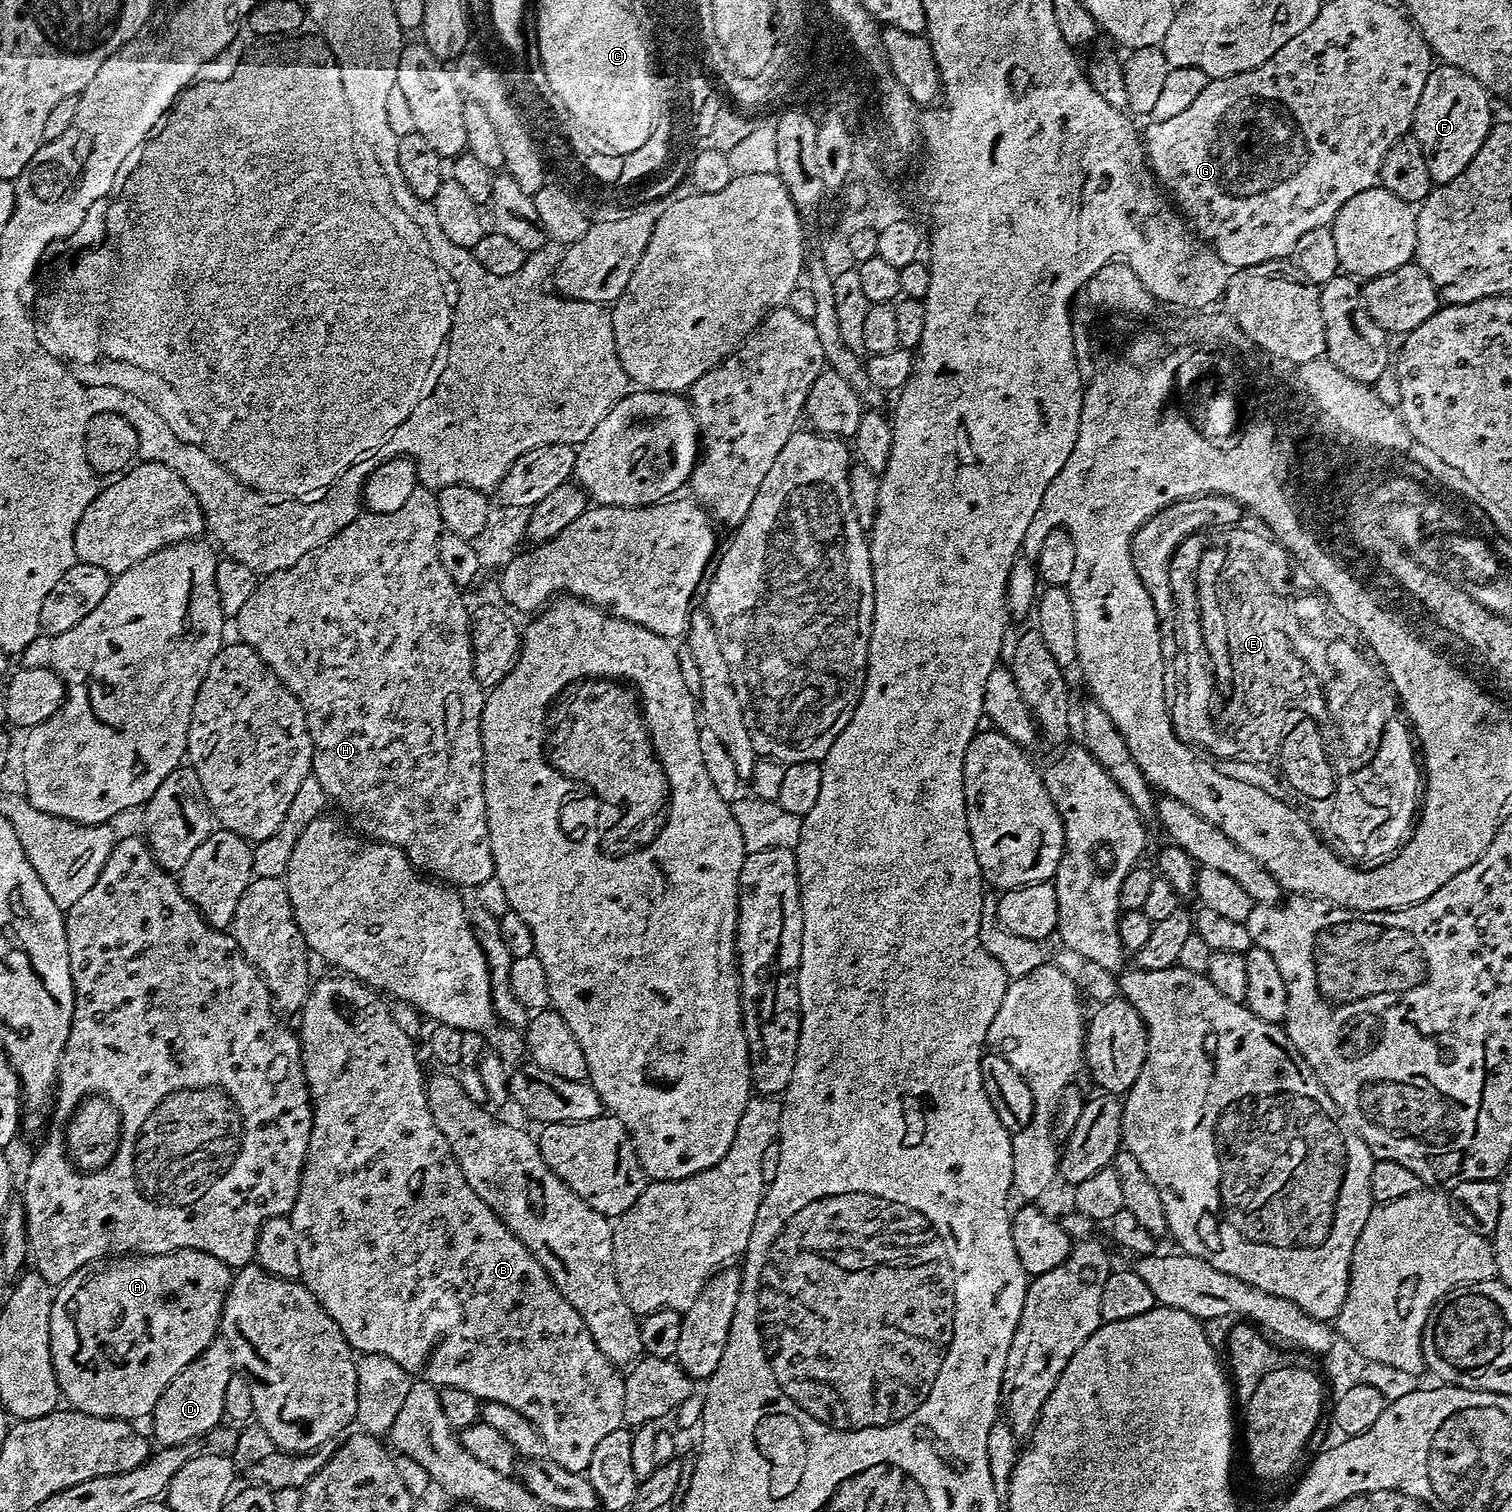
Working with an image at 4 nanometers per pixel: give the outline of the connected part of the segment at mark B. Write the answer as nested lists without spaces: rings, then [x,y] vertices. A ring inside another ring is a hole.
[[[332,975],[336,976],[324,976],[309,987],[304,1007],[298,1013],[300,1057],[312,1099],[312,1129],[296,1201],[290,1213],[294,1238],[298,1240],[299,1279],[310,1290],[310,1294],[314,1294],[326,1314],[334,1318],[338,1330],[342,1330],[346,1342],[357,1353],[365,1356],[382,1354],[398,1362],[398,1366],[402,1366],[409,1377],[429,1380],[439,1389],[466,1390],[466,1394],[474,1394],[481,1402],[502,1402],[502,1406],[511,1406],[518,1410],[518,1414],[522,1414],[522,1418],[530,1418],[538,1434],[542,1434],[547,1459],[558,1462],[558,1466],[566,1466],[566,1470],[587,1473],[598,1442],[624,1424],[626,1390],[621,1369],[610,1358],[606,1358],[602,1350],[598,1350],[586,1322],[582,1322],[582,1314],[578,1314],[578,1310],[574,1310],[574,1306],[562,1298],[542,1262],[538,1262],[538,1258],[526,1250],[524,1243],[500,1221],[490,1206],[486,1206],[486,1202],[482,1202],[482,1198],[478,1198],[478,1194],[474,1194],[474,1190],[470,1190],[466,1178],[462,1178],[462,1170],[446,1138],[442,1138],[442,1130],[434,1126],[428,1105],[426,1072],[420,1069],[416,1048],[412,1045],[413,1037],[402,1030],[402,1026],[398,1026],[392,1017],[391,1007],[387,1003],[384,1005],[385,997],[360,983],[354,976]],[[344,1003],[356,1007],[349,1016],[340,1013],[339,1004]]]

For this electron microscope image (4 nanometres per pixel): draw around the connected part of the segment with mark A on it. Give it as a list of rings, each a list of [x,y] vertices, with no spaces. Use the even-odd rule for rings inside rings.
[[[167,1252],[164,1256],[141,1256],[139,1254],[121,1254],[115,1258],[105,1258],[102,1260],[92,1260],[86,1266],[82,1266],[65,1284],[59,1285],[55,1289],[52,1298],[52,1309],[50,1310],[50,1350],[52,1351],[52,1361],[56,1371],[56,1381],[60,1387],[63,1399],[69,1400],[71,1407],[78,1412],[85,1412],[91,1416],[110,1416],[118,1420],[136,1422],[139,1416],[151,1417],[154,1406],[158,1398],[162,1398],[162,1390],[174,1382],[174,1378],[210,1342],[217,1339],[220,1330],[220,1315],[224,1299],[228,1293],[228,1287],[232,1284],[233,1269],[227,1264],[223,1264],[218,1258],[214,1258],[205,1252]]]

